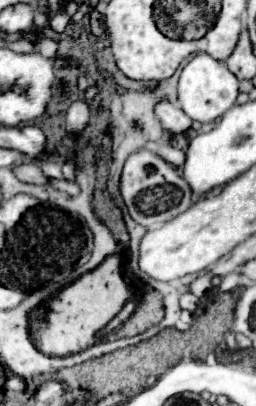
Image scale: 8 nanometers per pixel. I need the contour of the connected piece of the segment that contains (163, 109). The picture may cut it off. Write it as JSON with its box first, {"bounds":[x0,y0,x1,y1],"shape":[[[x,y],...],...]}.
{"bounds":[156,102,192,136],"shape":[[[160,102],[156,106],[156,116],[158,120],[162,122],[164,130],[168,130],[172,136],[178,136],[178,134],[184,134],[190,130],[192,126],[192,120],[174,104],[170,102]]]}

